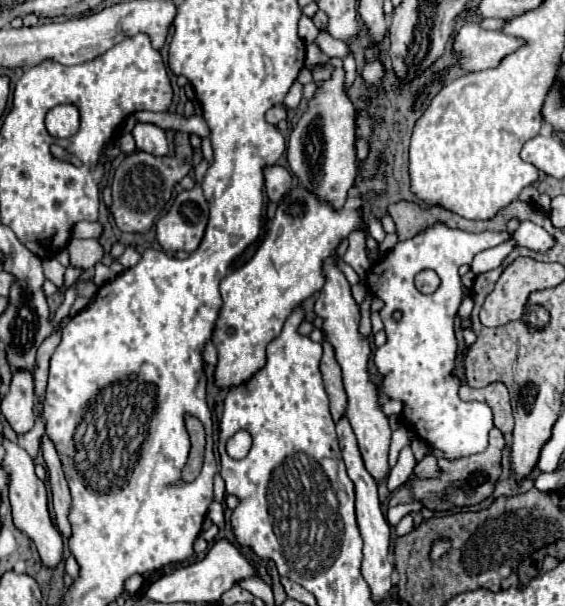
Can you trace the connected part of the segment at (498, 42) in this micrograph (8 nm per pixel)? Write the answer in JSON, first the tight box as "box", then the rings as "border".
{"box":[453,23,525,71],"border":[[[465,23],[457,33],[453,55],[465,71],[493,69],[523,43],[525,39],[503,31],[487,31],[477,23]]]}

